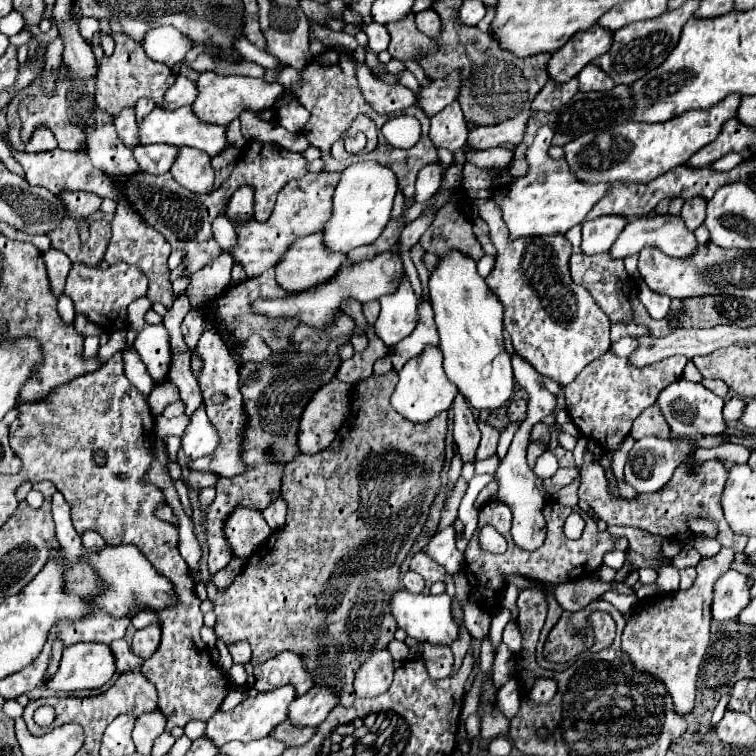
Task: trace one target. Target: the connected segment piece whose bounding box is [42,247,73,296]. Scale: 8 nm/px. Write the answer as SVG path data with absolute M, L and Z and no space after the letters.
M52 247L42 253L42 257L46 265L49 284L51 284L51 292L53 296L59 296L65 288L65 280L69 276L69 268L73 268L73 262L69 260L65 252Z

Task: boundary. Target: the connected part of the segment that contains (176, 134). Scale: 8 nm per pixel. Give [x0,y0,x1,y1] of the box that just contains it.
[139,106,225,156]

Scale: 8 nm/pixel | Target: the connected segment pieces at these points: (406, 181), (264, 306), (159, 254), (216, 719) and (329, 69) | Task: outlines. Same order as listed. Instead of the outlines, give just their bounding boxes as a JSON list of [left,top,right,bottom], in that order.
[[369,108,439,198],[253,252,403,330],[105,196,175,308],[205,684,295,746],[293,50,391,172]]

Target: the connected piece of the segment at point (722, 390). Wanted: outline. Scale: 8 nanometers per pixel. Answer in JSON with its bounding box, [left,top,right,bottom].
[701,380,729,398]

